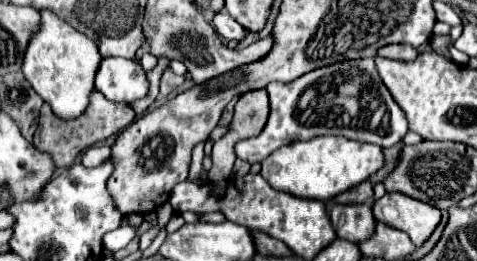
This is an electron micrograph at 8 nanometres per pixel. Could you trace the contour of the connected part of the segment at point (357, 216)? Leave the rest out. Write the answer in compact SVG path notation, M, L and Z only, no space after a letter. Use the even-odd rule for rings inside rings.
M336 204L330 210L330 218L334 224L334 230L338 238L348 242L364 242L366 238L372 238L376 218L372 214L370 204Z

